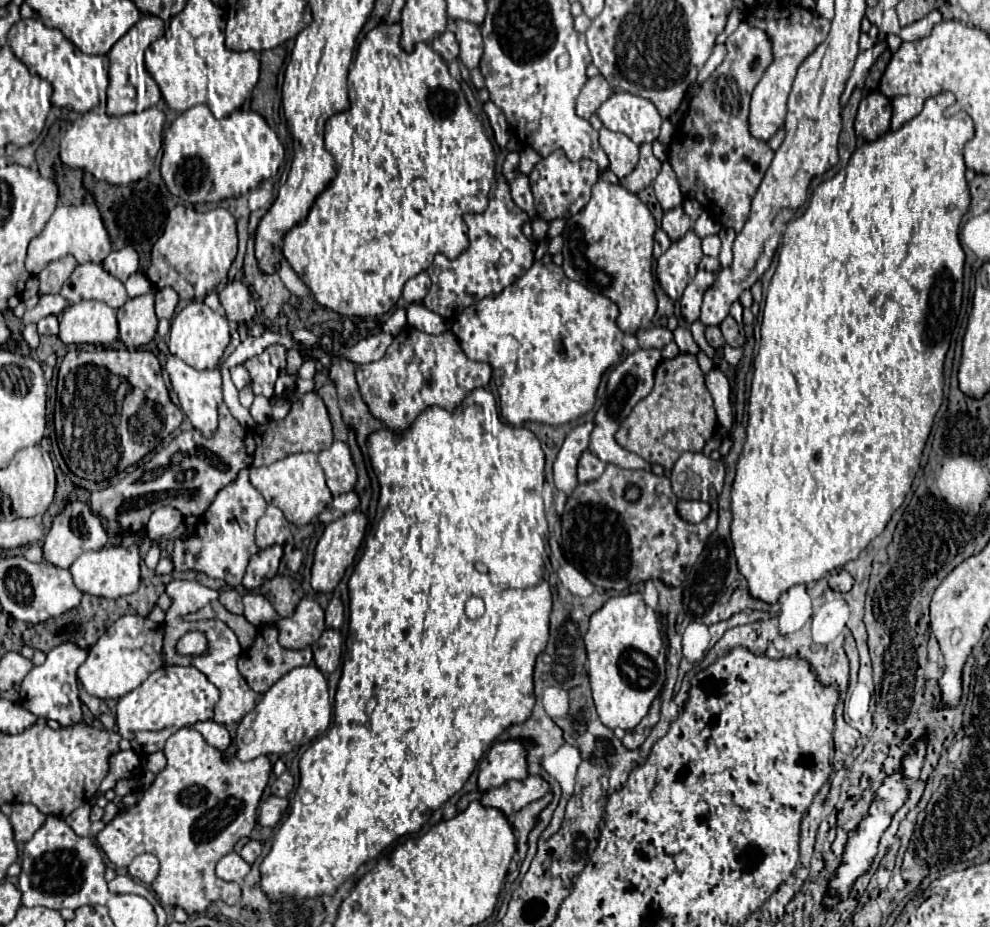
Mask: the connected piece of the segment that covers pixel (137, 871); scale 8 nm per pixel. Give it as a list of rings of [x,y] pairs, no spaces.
[[[140,854],[136,856],[130,866],[128,866],[128,874],[132,878],[138,878],[144,884],[150,884],[156,876],[158,876],[158,858],[154,854]]]

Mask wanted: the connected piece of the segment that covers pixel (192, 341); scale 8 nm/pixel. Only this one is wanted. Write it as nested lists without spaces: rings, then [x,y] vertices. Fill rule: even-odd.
[[[190,302],[186,304],[172,320],[170,326],[170,340],[168,340],[168,348],[170,354],[182,358],[188,366],[196,368],[196,370],[206,370],[206,368],[216,368],[226,346],[230,342],[230,332],[228,332],[228,320],[210,310],[204,302]]]

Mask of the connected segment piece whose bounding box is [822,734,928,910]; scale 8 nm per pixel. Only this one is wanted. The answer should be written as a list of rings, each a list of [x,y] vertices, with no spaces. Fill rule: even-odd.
[[[922,734],[920,738],[914,740],[912,750],[902,756],[900,768],[898,768],[894,774],[886,776],[886,778],[882,780],[882,784],[878,786],[878,790],[876,790],[876,794],[874,794],[874,798],[872,798],[872,802],[870,802],[870,808],[868,808],[866,816],[860,820],[860,824],[858,824],[854,830],[848,832],[848,842],[844,844],[842,860],[840,860],[836,872],[834,872],[834,878],[828,882],[828,888],[834,890],[834,894],[830,894],[830,892],[824,894],[824,898],[822,898],[822,908],[832,910],[838,902],[850,898],[850,892],[852,892],[852,888],[854,888],[854,882],[856,882],[862,874],[866,874],[868,868],[872,866],[874,856],[878,854],[878,844],[880,844],[882,834],[884,834],[886,828],[890,826],[892,816],[908,802],[910,788],[912,788],[912,786],[918,782],[918,778],[920,778],[922,766],[924,766],[924,762],[926,762],[926,752],[928,752],[928,734]]]

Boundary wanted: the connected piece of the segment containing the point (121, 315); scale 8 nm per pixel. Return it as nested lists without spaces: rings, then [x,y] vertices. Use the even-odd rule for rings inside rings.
[[[144,294],[138,298],[130,298],[118,310],[118,338],[128,348],[138,348],[148,344],[156,336],[158,318],[154,314],[154,294]]]

